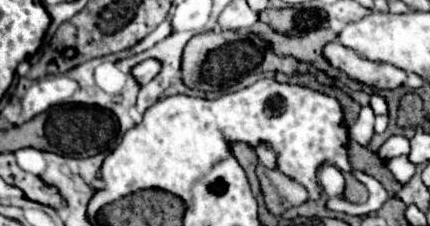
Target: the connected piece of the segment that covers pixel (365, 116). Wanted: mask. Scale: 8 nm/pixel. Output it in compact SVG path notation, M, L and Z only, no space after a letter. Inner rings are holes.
M366 105L366 107L362 107L362 111L360 111L358 123L356 123L354 127L350 127L350 135L352 135L352 139L358 141L358 143L362 143L362 145L366 145L366 143L370 141L370 137L374 135L372 125L374 125L374 113L372 113L372 107ZM354 131L356 131L358 135L354 135Z

